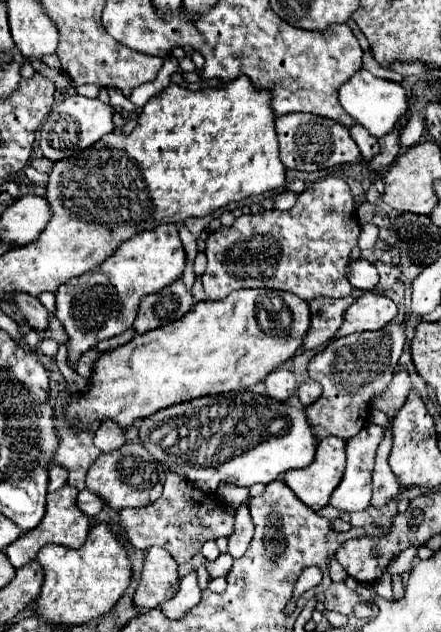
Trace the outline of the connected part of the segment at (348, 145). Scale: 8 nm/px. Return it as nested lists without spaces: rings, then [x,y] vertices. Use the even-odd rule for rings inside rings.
[[[288,113],[276,119],[276,135],[280,141],[280,159],[288,169],[318,171],[342,163],[352,163],[360,157],[358,145],[350,137],[350,131],[332,119],[310,113]]]

